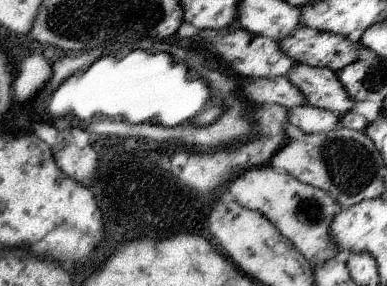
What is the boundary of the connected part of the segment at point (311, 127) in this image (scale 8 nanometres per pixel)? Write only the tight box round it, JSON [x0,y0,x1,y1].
[289,105,340,134]

